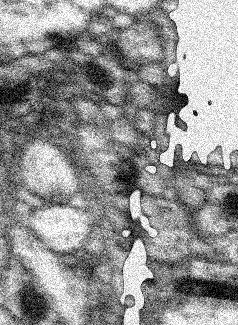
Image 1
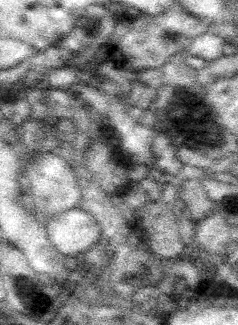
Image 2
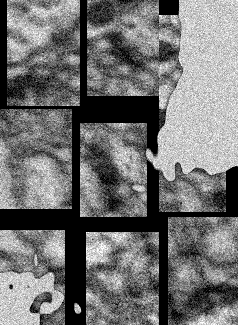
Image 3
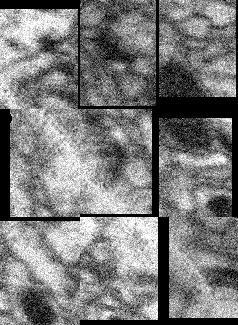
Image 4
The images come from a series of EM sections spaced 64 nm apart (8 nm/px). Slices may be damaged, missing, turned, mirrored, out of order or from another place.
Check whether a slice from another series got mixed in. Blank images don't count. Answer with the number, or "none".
none

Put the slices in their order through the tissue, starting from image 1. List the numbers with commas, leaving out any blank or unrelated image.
1, 4, 2, 3

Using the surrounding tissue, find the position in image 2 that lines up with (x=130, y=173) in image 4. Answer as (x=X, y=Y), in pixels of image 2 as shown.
(x=143, y=183)

